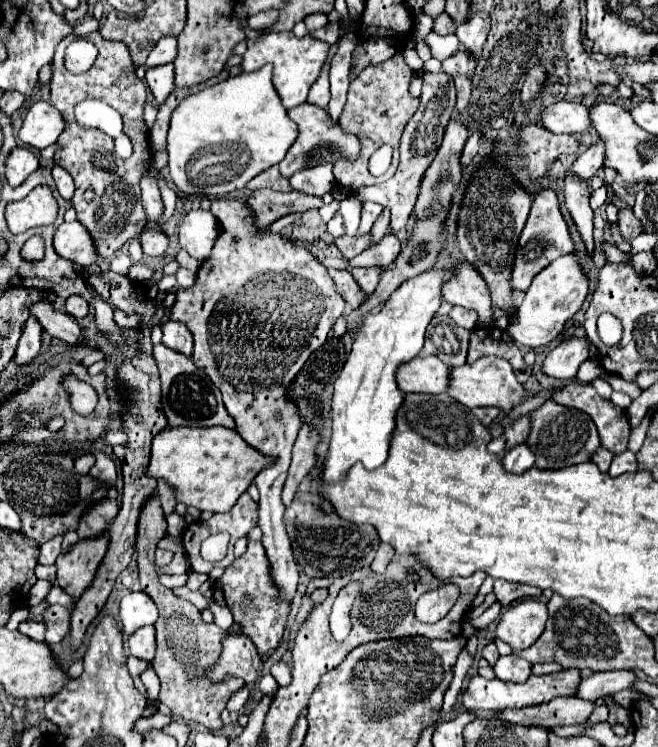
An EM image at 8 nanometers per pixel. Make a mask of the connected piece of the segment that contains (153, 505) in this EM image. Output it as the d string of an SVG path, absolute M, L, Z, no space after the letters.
M152 496L138 518L138 536L136 536L136 550L138 550L138 572L140 572L140 586L142 590L156 602L160 610L160 618L156 620L156 656L152 660L152 668L160 678L160 702L166 704L174 716L182 718L192 726L202 726L208 730L220 730L223 726L220 720L222 710L230 696L244 686L238 678L224 678L222 682L212 682L204 678L204 674L220 660L222 654L222 640L226 636L242 634L242 626L234 624L230 630L222 630L216 624L208 624L200 618L200 610L174 596L170 588L164 588L158 582L156 564L154 564L154 550L160 538L166 536L166 518L162 514L160 498Z

